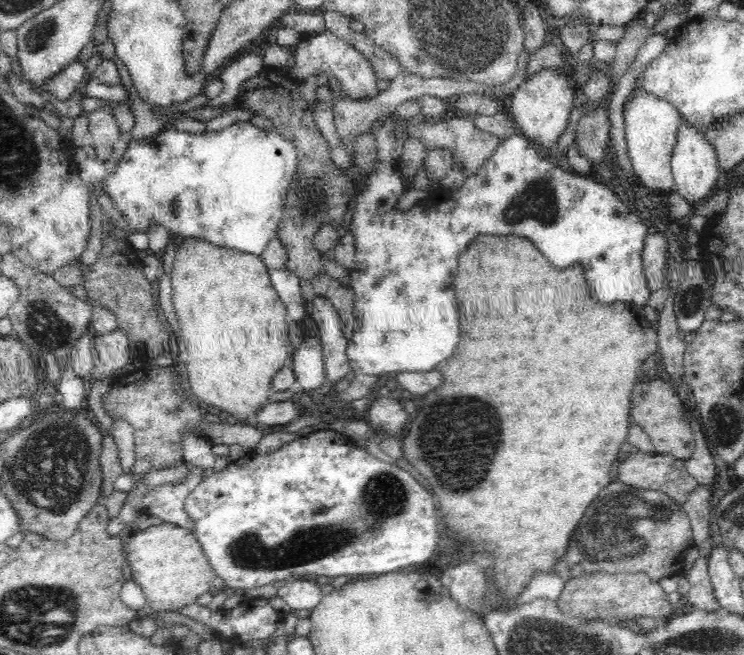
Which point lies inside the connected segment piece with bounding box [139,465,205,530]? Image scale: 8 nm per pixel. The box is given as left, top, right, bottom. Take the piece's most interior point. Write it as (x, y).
(166, 502)

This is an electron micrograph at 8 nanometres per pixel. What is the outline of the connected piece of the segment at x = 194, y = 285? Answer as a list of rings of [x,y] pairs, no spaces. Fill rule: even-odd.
[[[184,240],[175,254],[171,277],[171,300],[187,353],[183,368],[187,368],[190,390],[205,408],[218,406],[242,418],[244,424],[244,418],[250,418],[246,412],[262,410],[260,404],[270,395],[272,379],[286,364],[290,346],[286,307],[272,287],[266,264],[250,253],[226,250],[204,240]]]

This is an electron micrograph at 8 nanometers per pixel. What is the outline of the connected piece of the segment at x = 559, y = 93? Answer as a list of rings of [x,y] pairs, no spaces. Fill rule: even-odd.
[[[542,67],[536,74],[530,75],[513,92],[510,97],[511,112],[516,118],[515,122],[522,128],[521,134],[527,138],[534,138],[537,145],[552,146],[558,142],[570,120],[574,106],[574,88],[570,87],[568,80],[550,67]]]

